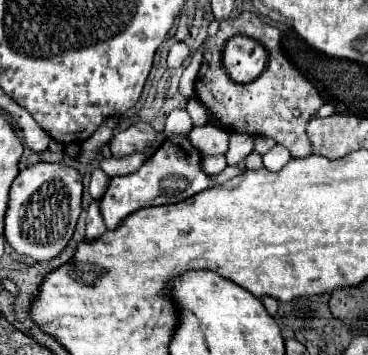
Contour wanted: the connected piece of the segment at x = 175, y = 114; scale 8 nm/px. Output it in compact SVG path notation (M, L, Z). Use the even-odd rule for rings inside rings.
M177 107L177 109L173 109L169 113L167 123L165 123L165 135L167 137L171 137L171 135L187 135L191 129L193 129L193 121L191 121L185 107Z

